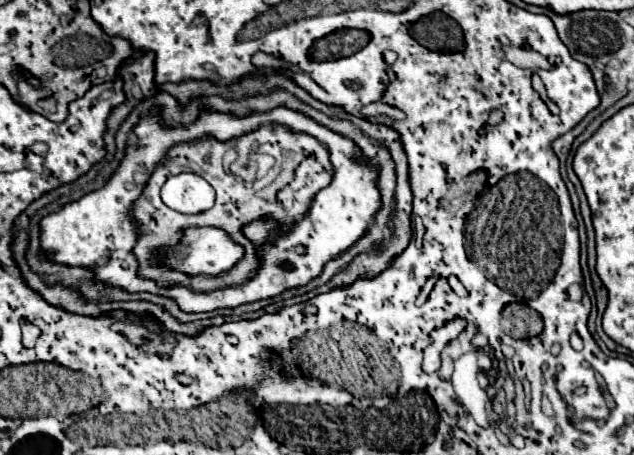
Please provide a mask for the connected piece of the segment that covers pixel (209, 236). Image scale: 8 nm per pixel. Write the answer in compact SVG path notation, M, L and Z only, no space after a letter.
M197 226L195 230L183 230L179 240L183 258L189 260L189 268L173 268L187 276L219 276L231 270L243 256L245 248L231 240L225 230L213 226Z

